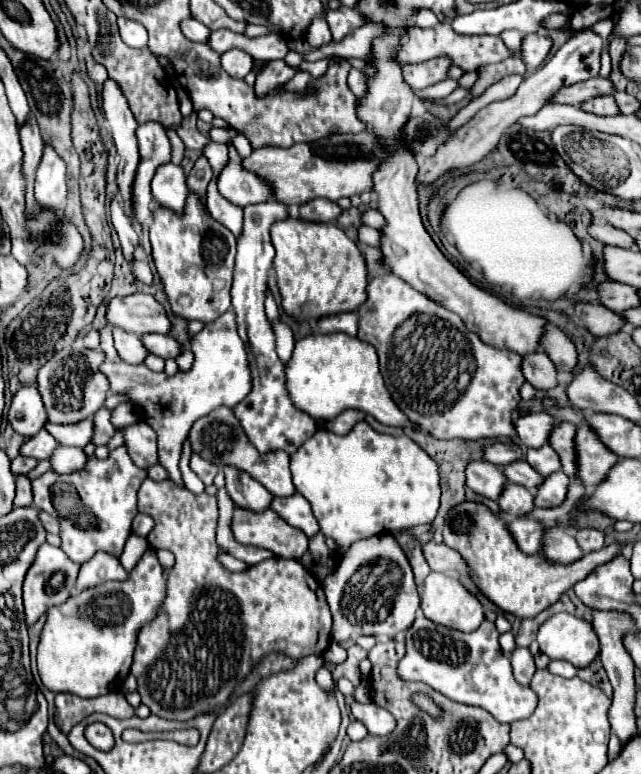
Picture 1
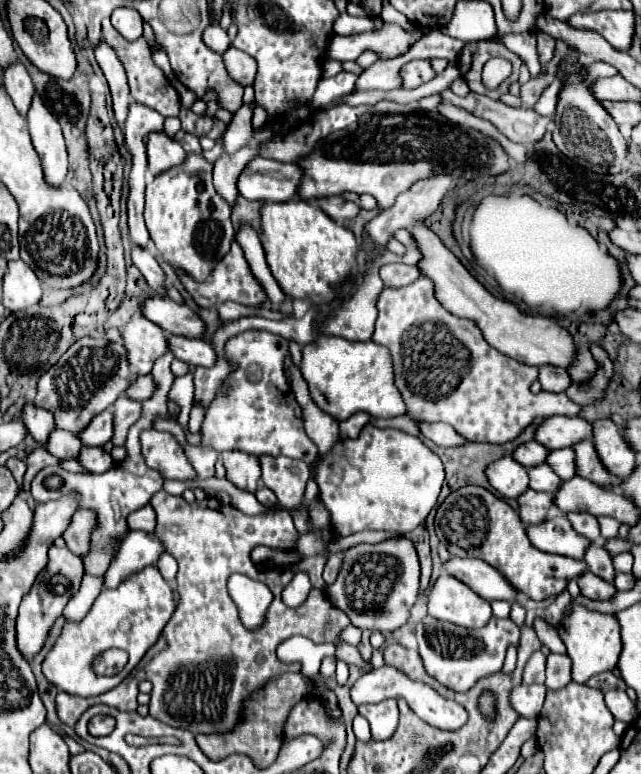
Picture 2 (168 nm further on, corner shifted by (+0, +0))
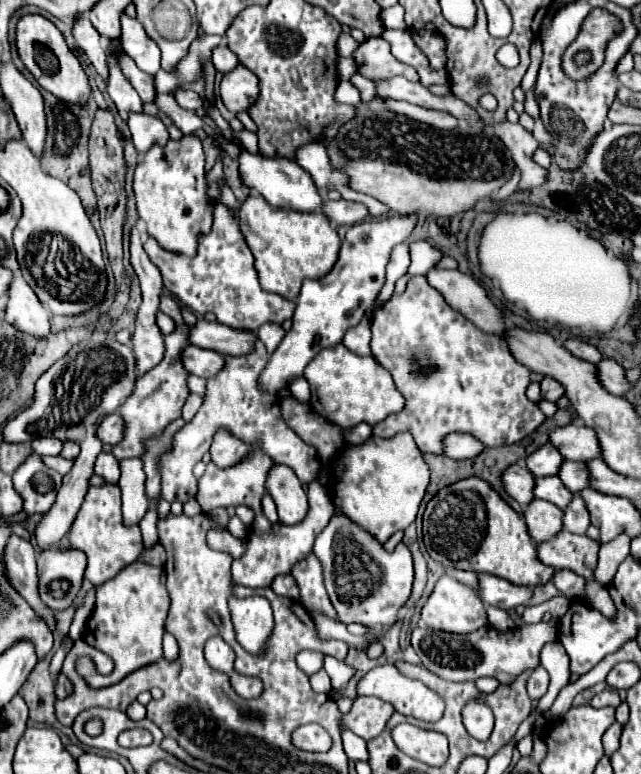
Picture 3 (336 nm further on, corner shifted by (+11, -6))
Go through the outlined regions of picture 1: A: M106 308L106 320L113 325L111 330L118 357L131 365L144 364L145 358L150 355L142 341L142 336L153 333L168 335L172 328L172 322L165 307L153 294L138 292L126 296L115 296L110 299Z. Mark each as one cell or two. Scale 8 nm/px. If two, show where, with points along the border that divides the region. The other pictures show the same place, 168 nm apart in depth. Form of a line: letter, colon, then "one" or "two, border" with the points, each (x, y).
A: two, border (113, 327), (125, 328), (141, 336)

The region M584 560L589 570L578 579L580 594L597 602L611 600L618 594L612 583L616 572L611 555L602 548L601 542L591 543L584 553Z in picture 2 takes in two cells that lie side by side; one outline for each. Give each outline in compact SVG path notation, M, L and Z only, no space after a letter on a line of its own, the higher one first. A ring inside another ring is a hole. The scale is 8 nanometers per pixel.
M591 543L584 553L584 560L589 567L590 572L612 582L615 575L615 569L612 563L612 557L602 548L602 543Z
M590 570L578 579L578 585L581 589L581 595L593 601L611 600L613 596L618 594L615 585L610 581L594 575Z

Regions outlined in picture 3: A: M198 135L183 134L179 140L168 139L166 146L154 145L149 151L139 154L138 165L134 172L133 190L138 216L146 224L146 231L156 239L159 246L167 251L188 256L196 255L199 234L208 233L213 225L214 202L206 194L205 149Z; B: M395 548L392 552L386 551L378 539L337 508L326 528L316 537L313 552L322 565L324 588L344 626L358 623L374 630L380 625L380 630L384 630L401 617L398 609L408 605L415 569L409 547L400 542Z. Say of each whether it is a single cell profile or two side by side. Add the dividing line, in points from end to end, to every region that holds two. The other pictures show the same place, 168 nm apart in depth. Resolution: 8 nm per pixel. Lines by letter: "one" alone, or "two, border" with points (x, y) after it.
A: one
B: one

